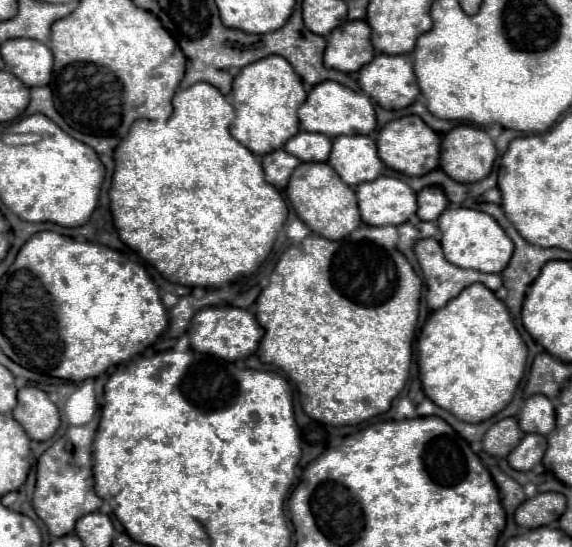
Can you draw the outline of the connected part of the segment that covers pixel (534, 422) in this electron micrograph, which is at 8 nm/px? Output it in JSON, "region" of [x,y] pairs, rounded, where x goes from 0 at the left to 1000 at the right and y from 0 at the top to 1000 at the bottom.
{"region":[[[935,720],[921,728],[907,761],[907,779],[914,790],[932,790],[949,797],[960,793],[970,782],[967,735],[949,720]]]}

